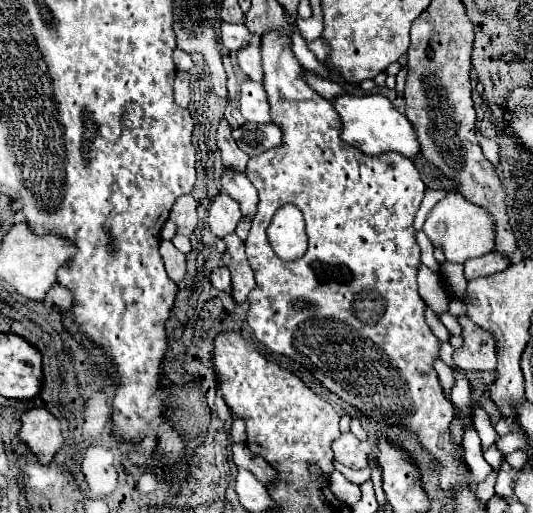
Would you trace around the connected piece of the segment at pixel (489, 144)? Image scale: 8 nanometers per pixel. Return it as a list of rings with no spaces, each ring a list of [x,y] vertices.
[[[479,130],[476,131],[477,140],[482,147],[483,153],[485,152],[486,158],[493,164],[499,164],[499,145],[495,139],[484,137]]]

